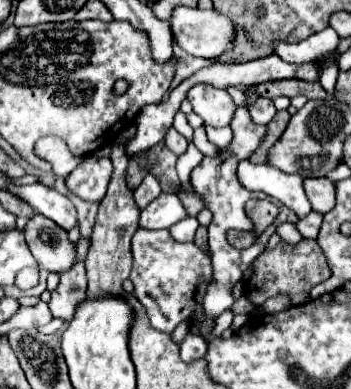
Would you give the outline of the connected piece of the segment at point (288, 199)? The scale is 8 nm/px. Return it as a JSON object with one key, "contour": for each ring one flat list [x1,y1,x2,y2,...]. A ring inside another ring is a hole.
{"contour":[[240,161,238,179,246,189,264,191,278,199,282,205,294,211,298,219,312,211,310,201,302,189,302,177,280,173,278,169,272,169,272,165,252,165,250,161]]}

